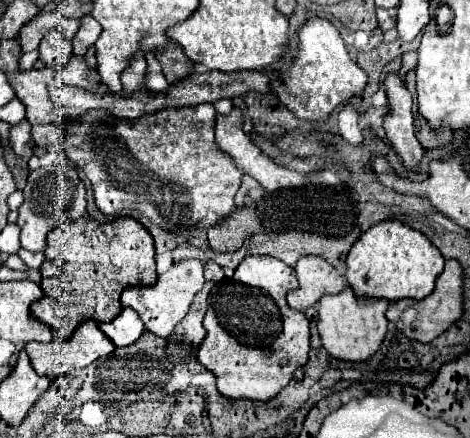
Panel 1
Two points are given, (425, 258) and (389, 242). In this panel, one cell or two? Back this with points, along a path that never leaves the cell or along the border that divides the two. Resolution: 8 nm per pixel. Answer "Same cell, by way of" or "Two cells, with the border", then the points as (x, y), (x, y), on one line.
Same cell, by way of (418, 260), (390, 259)

